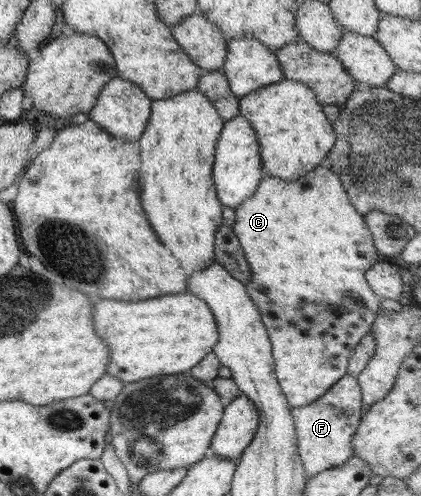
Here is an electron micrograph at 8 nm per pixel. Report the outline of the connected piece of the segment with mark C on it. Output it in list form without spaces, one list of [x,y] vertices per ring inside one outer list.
[[[324,164],[293,181],[281,180],[276,176],[264,176],[257,190],[248,200],[245,200],[241,206],[235,209],[235,214],[232,231],[241,242],[245,258],[251,266],[251,282],[245,283],[245,288],[252,298],[253,304],[256,304],[261,322],[265,325],[270,336],[278,383],[291,407],[304,407],[323,396],[340,378],[347,375],[349,357],[355,352],[359,341],[370,332],[370,328],[381,310],[382,298],[373,292],[364,274],[375,261],[382,260],[383,256],[375,248],[371,231],[367,228],[363,215],[351,205],[350,198],[338,173],[331,168],[327,168]]]

